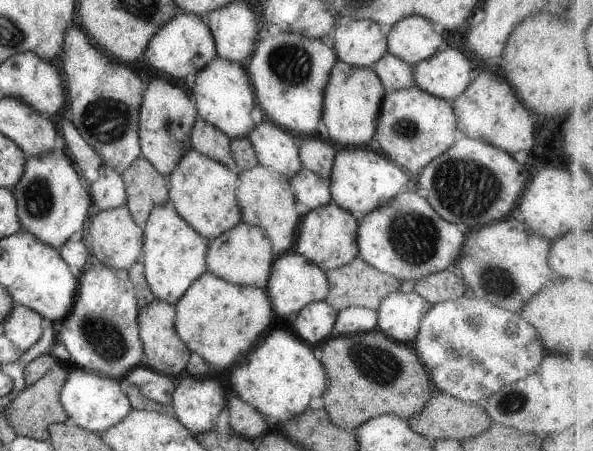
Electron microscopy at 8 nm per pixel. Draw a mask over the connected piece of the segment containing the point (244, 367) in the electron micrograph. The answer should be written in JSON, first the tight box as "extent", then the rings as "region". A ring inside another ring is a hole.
{"extent":[227,328,328,423],"region":[[[271,328],[269,334],[263,338],[263,342],[252,351],[237,367],[228,372],[227,380],[231,380],[231,386],[246,404],[253,406],[263,417],[272,423],[289,423],[310,409],[310,402],[314,398],[321,397],[328,388],[326,369],[317,358],[318,353],[307,342],[295,336],[294,332],[287,332],[281,328]]]}

